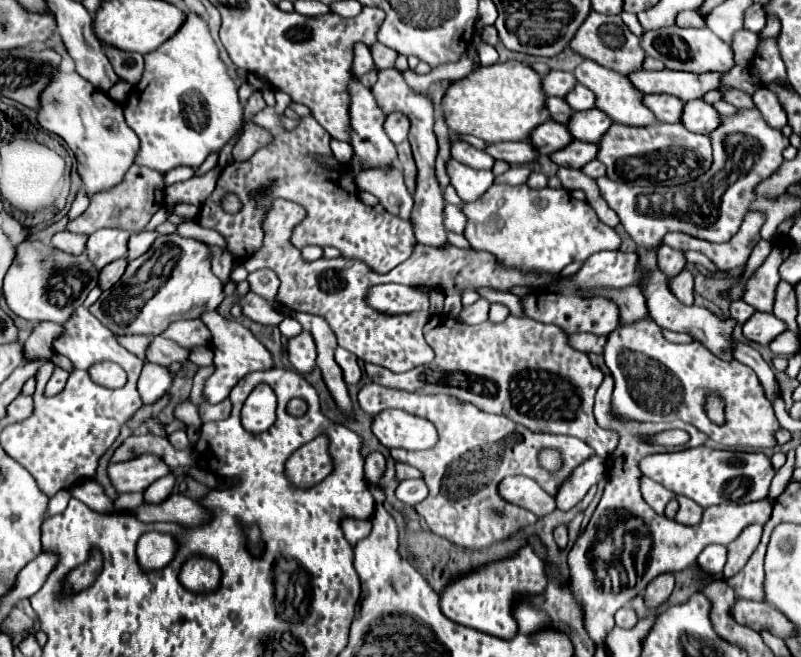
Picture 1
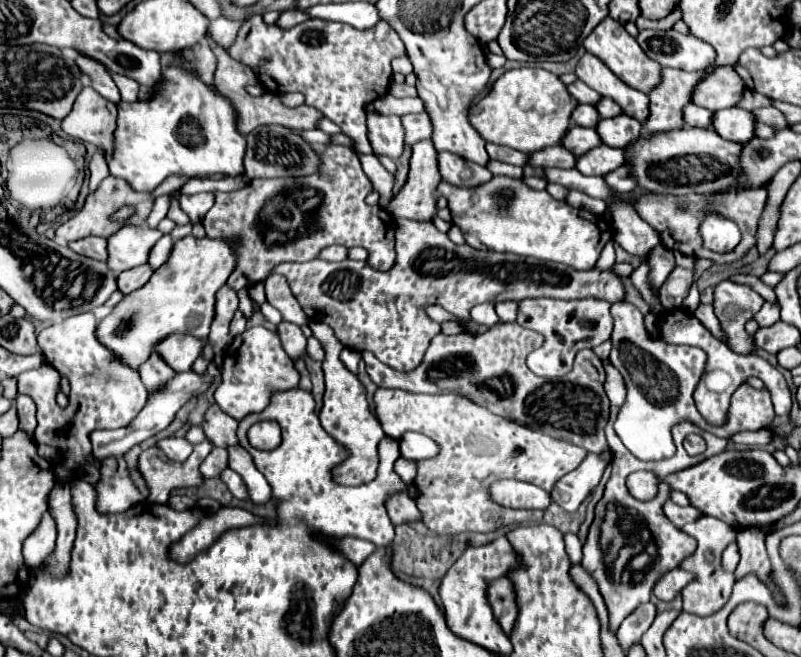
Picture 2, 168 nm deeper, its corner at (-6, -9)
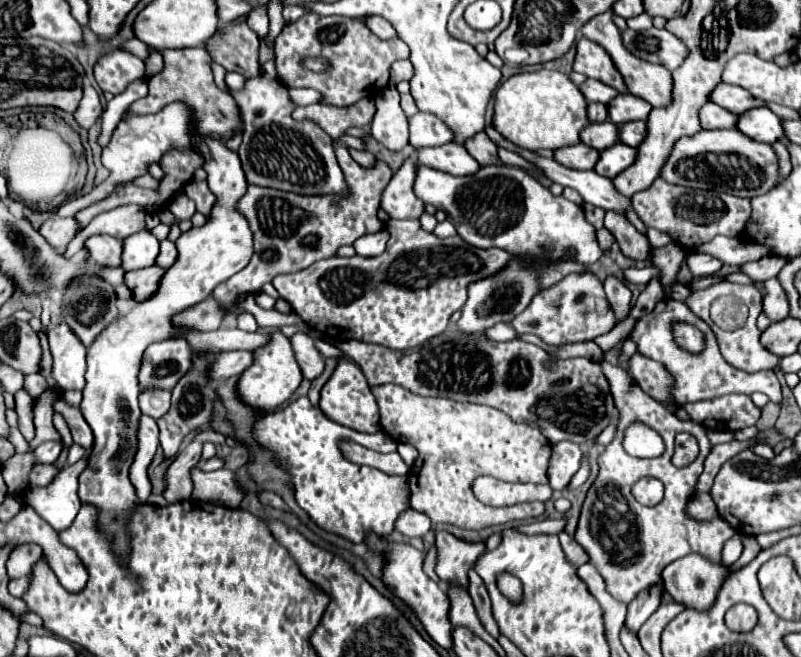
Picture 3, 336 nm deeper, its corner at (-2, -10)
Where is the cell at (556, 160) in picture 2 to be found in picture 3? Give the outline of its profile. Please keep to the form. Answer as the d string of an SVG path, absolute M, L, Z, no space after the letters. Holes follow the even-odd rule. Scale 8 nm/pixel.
M574 144L570 148L558 148L558 152L554 152L554 160L574 170L592 170L598 160L598 150L584 144Z

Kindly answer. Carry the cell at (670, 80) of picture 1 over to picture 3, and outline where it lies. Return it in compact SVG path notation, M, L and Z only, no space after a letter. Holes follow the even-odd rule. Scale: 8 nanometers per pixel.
M720 82L714 88L714 92L710 94L710 102L718 104L718 106L726 108L728 112L734 112L734 114L746 112L750 108L764 106L764 102L750 96L750 92L746 92L744 88L738 88L738 86L732 86L732 84L726 84L726 82Z

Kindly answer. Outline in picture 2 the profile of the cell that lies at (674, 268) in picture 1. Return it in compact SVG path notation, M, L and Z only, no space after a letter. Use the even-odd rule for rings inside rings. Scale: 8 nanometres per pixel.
M658 243L658 247L654 247L648 257L646 257L646 263L650 267L650 273L648 273L648 281L652 285L652 289L657 291L662 287L666 277L670 275L670 271L674 269L674 253L670 249L666 249L662 243Z

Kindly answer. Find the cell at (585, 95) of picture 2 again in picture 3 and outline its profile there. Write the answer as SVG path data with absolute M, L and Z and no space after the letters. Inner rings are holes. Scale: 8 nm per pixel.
M588 78L588 80L586 80L584 84L580 84L578 88L580 88L580 92L584 94L584 98L586 98L588 102L608 104L608 102L618 94L614 88L602 84L602 82L598 82L598 80L592 80L592 78Z

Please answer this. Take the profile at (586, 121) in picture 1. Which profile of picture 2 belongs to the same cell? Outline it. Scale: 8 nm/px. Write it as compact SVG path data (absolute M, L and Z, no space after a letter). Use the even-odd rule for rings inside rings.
M618 115L614 119L602 119L602 123L598 123L596 129L602 135L602 143L624 149L640 137L642 123L634 117Z

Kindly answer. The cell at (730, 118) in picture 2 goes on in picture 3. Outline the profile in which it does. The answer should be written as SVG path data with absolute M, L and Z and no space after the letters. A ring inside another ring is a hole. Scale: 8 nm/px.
M752 108L750 112L744 112L738 116L738 130L746 132L752 140L762 140L766 144L772 144L780 136L784 136L780 118L772 114L768 108Z

